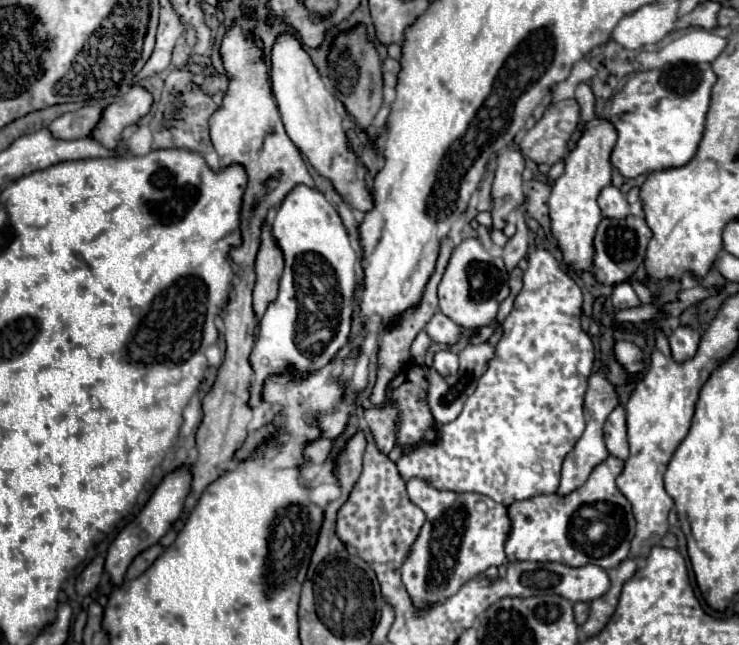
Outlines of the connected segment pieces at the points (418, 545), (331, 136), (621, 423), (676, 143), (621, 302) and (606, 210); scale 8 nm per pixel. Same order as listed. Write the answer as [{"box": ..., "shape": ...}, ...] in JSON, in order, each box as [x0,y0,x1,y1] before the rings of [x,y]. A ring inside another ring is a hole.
[{"box":[401,479,511,611],"shape":[[[411,479],[407,483],[407,495],[425,513],[425,523],[401,567],[401,579],[415,611],[425,611],[447,601],[463,583],[485,573],[489,567],[507,565],[503,551],[507,531],[511,531],[507,505],[495,503],[481,493],[439,491],[423,479]]]},{"box":[271,35,373,213],"shape":[[[281,35],[271,51],[271,61],[273,61],[273,71],[271,71],[273,93],[277,97],[279,113],[289,139],[309,159],[315,171],[323,179],[327,179],[353,209],[361,213],[371,211],[373,197],[367,187],[367,181],[357,177],[357,169],[361,167],[361,161],[349,145],[349,137],[343,127],[343,117],[339,115],[337,109],[337,101],[327,91],[323,79],[313,67],[301,41],[291,35]]]},{"box":[605,405,629,459],"shape":[[[619,405],[613,409],[613,413],[605,421],[605,443],[609,455],[617,459],[629,457],[629,445],[627,445],[627,425],[625,425],[625,409]]]},{"box":[607,63,717,177],"shape":[[[677,63],[643,71],[623,85],[623,89],[613,97],[607,115],[619,133],[611,153],[611,163],[621,171],[623,177],[683,167],[693,159],[703,135],[705,115],[715,81],[717,79],[709,63]],[[645,81],[653,85],[651,93],[639,91]]]},{"box":[611,281,639,309],"shape":[[[623,281],[619,285],[615,285],[613,295],[611,295],[611,303],[615,309],[629,309],[629,307],[639,307],[639,297],[633,289],[633,285],[629,281]]]},{"box":[597,185,629,219],"shape":[[[613,185],[605,187],[599,193],[597,201],[599,201],[603,217],[607,217],[607,219],[625,219],[629,215],[629,203],[627,203],[625,195]]]}]

